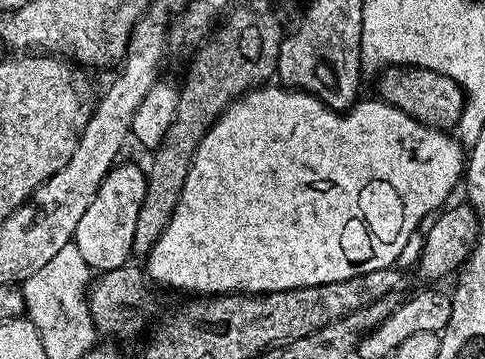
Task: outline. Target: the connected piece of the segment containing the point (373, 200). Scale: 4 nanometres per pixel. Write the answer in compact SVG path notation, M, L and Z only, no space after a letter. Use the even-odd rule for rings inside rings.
M268 84L250 90L229 103L223 109L223 115L209 128L209 132L205 132L185 176L185 184L181 188L173 216L161 236L152 244L151 253L146 255L145 273L148 279L152 283L160 282L163 286L188 290L191 296L272 294L317 284L333 284L337 280L349 280L365 272L377 272L377 268L394 267L401 256L401 248L405 248L405 240L416 234L419 225L422 227L448 201L446 198L454 192L458 182L460 185L465 174L465 147L458 137L421 124L388 102L374 101L360 100L351 109L340 112L330 110L324 102L303 90L282 84Z

